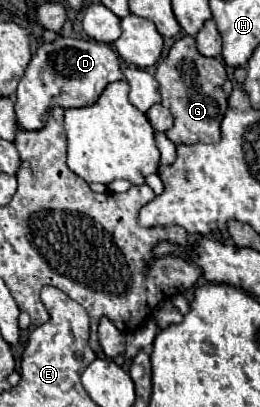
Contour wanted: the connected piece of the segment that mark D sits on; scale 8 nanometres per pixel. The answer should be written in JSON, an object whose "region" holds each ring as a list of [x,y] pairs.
{"region":[[[60,37],[54,43],[42,43],[32,55],[26,75],[22,77],[16,91],[16,125],[24,131],[38,131],[46,123],[50,107],[60,105],[62,109],[68,109],[92,105],[104,87],[118,79],[124,79],[124,75],[120,71],[118,55],[110,45],[74,37]]]}

